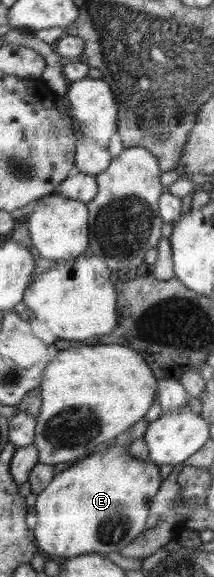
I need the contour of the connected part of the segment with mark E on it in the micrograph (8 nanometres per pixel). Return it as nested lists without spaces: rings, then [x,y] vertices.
[[[114,446],[102,449],[95,455],[87,456],[61,473],[38,494],[34,504],[37,525],[32,529],[36,544],[42,554],[58,555],[64,558],[83,554],[111,553],[121,551],[145,530],[150,515],[150,503],[161,485],[160,466],[151,460],[140,460],[129,454],[126,447]]]

